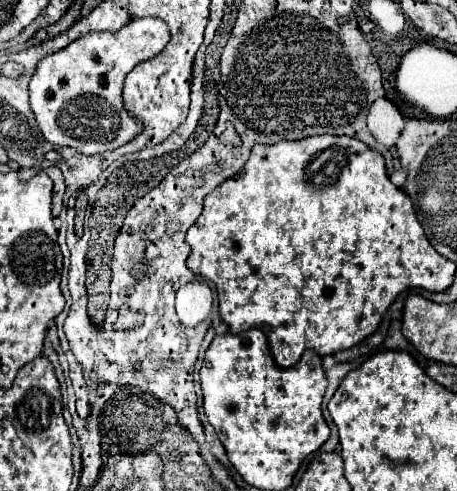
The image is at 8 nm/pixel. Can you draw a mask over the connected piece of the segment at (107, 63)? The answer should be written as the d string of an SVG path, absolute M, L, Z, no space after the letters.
M144 17L144 19L132 19L128 25L124 25L116 33L86 33L80 39L72 41L64 49L46 55L28 85L30 93L30 107L36 117L36 123L42 131L42 135L54 143L54 145L68 145L78 149L84 155L96 155L104 151L112 151L124 143L128 143L138 131L142 129L142 123L134 117L128 115L128 111L122 105L122 83L124 77L142 61L152 59L158 55L164 45L168 43L170 31L166 23L154 17Z

